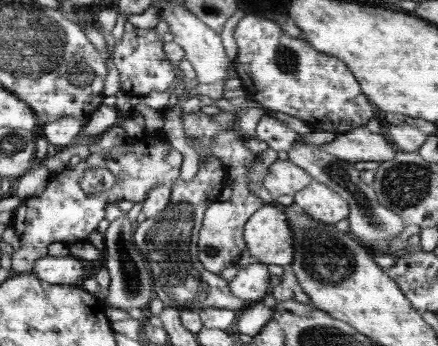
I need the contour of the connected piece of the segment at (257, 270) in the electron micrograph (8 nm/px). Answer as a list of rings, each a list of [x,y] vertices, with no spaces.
[[[258,262],[245,268],[238,267],[236,276],[230,281],[231,295],[243,299],[247,305],[263,301],[270,295],[269,269],[267,264]]]

